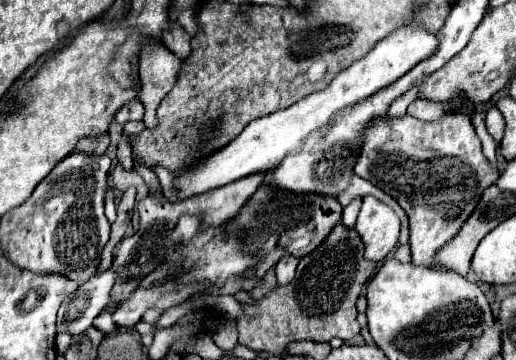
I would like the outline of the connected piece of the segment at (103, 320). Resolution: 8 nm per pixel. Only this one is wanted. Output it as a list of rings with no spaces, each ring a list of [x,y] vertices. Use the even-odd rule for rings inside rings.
[[[110,311],[100,313],[100,317],[96,317],[96,321],[94,321],[94,327],[96,327],[96,329],[100,329],[102,333],[112,333],[112,331],[116,329],[116,325],[114,325],[114,321],[112,321]]]

